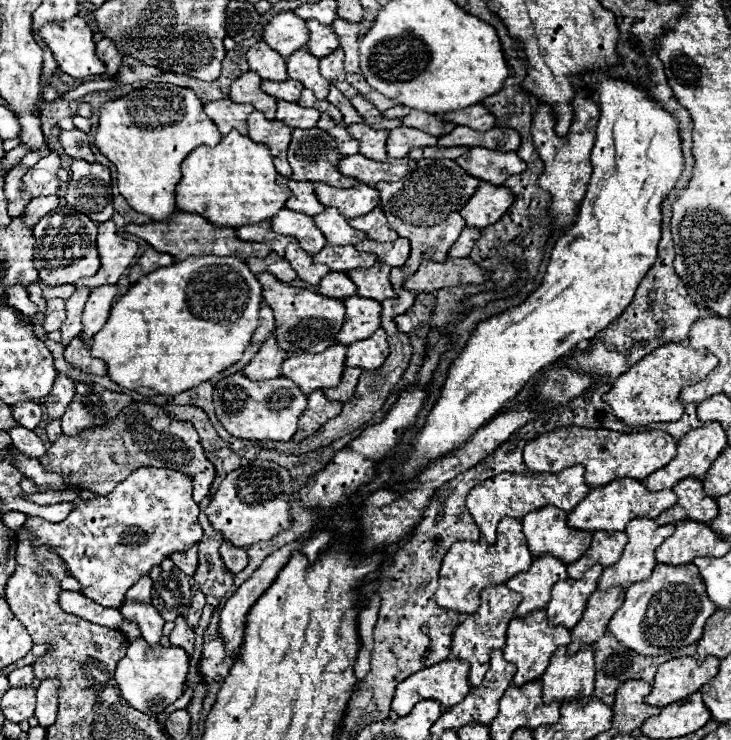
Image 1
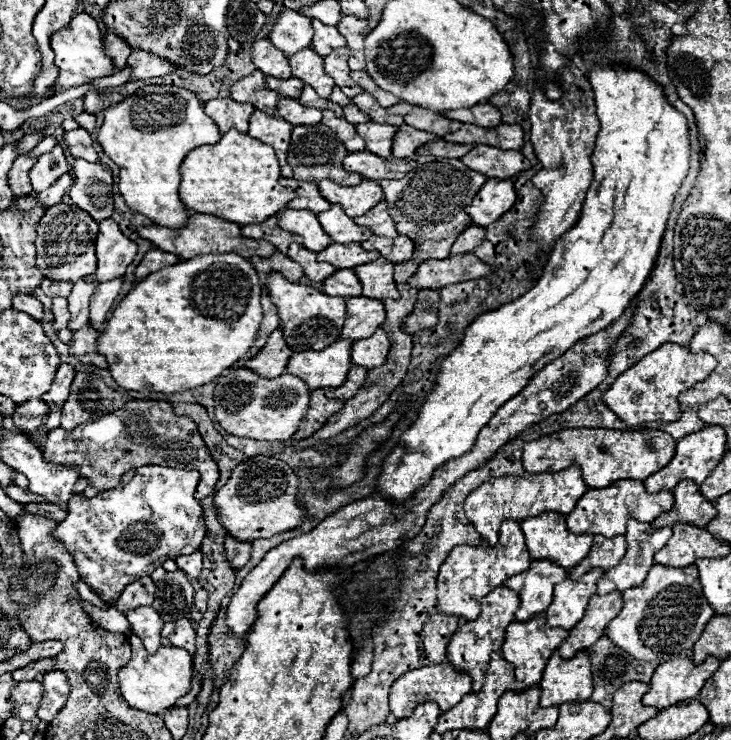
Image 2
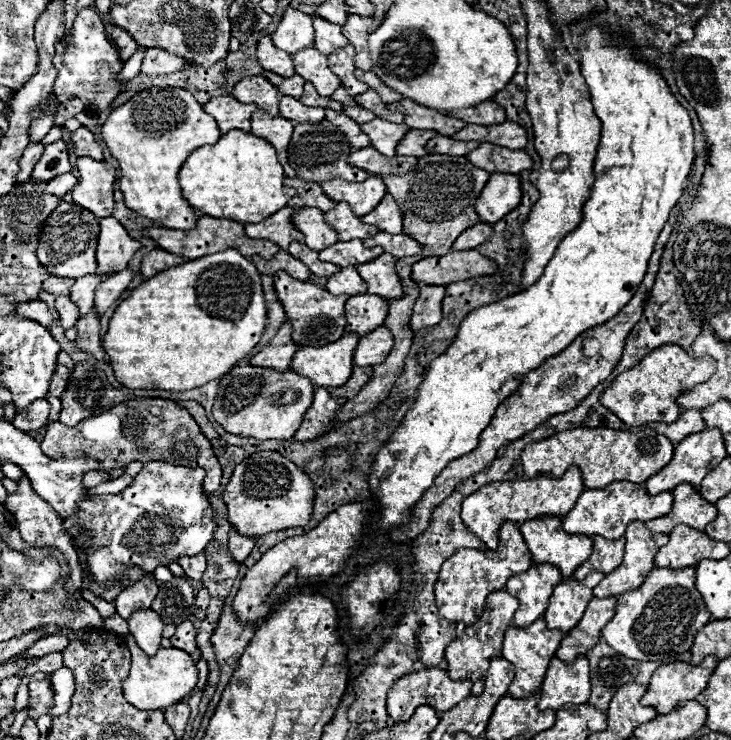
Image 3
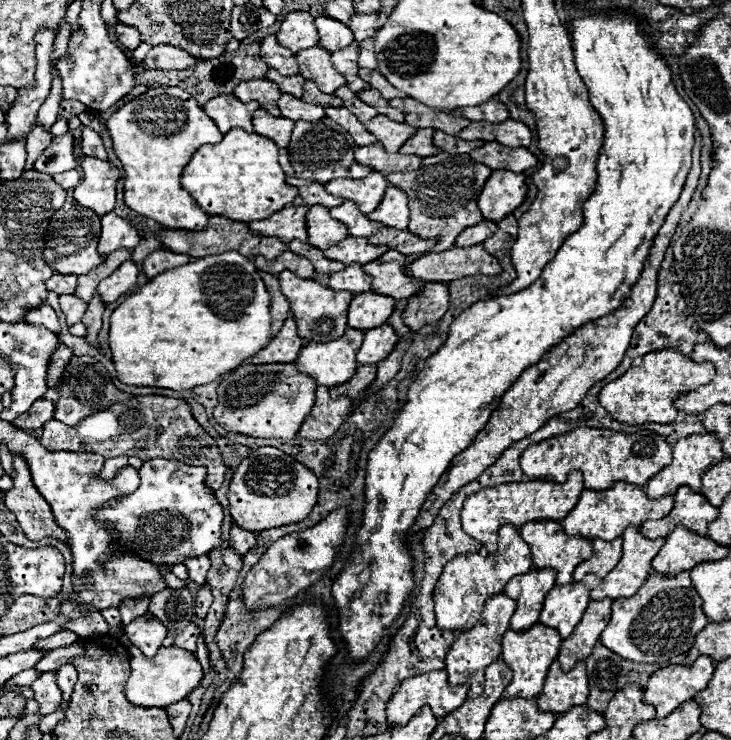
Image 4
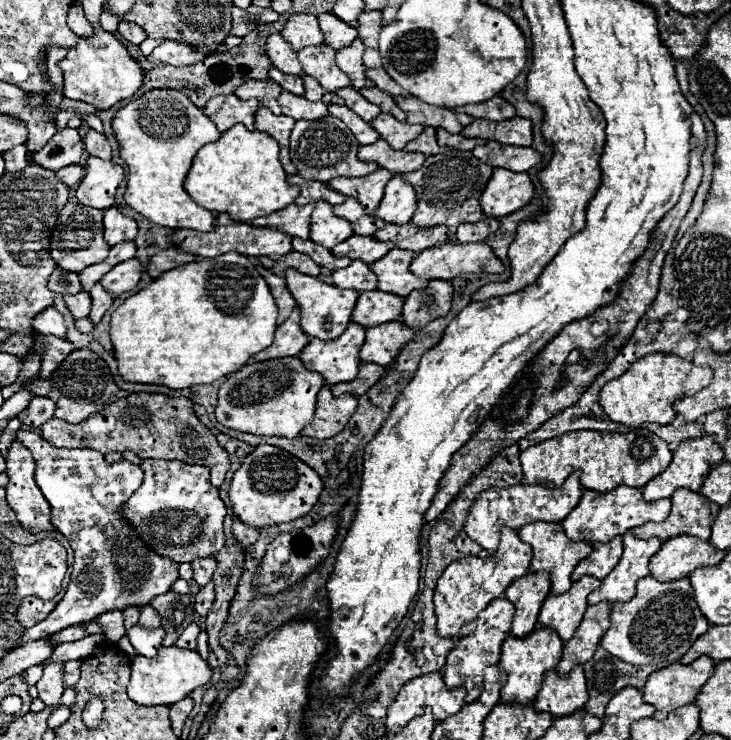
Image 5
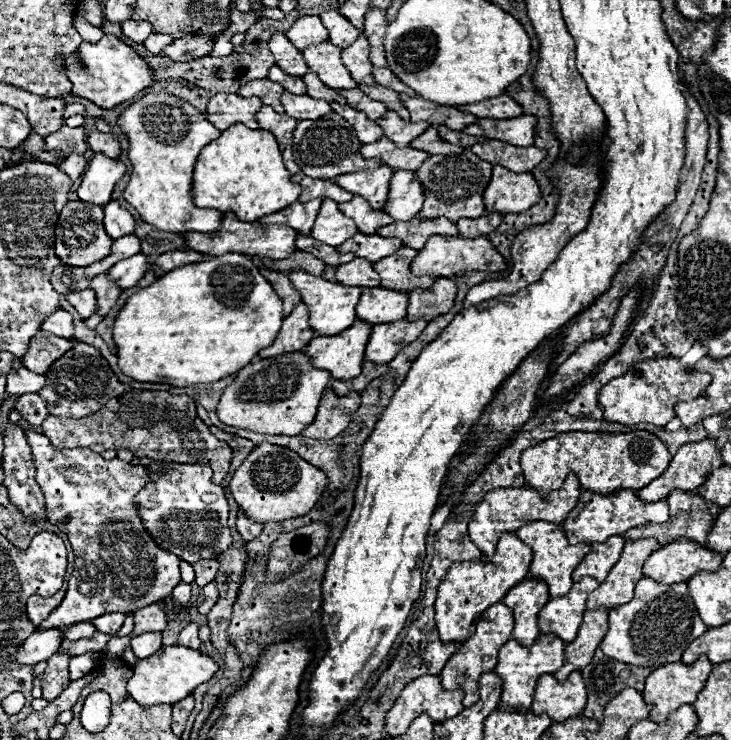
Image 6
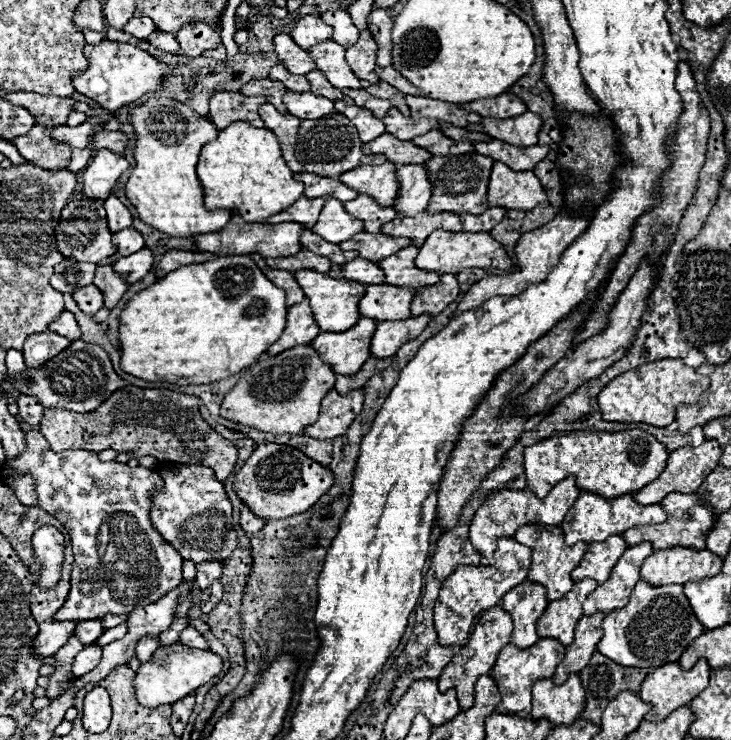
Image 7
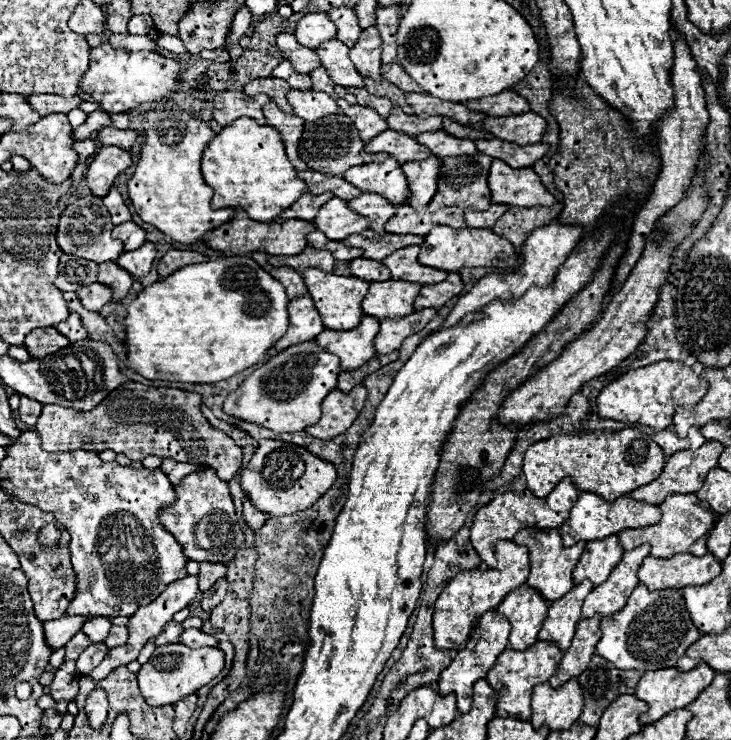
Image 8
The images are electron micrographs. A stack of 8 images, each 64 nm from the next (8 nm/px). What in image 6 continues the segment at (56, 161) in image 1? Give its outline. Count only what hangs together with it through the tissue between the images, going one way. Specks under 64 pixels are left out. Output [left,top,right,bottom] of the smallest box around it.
[46,126,88,160]

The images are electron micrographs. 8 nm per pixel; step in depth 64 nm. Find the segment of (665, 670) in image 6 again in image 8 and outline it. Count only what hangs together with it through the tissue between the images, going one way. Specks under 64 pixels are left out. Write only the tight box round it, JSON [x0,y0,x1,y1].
[636,664,714,724]

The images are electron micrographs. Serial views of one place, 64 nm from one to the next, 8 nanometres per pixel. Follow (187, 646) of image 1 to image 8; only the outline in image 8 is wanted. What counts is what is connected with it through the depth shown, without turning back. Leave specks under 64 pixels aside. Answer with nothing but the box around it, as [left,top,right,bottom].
[180,628,216,648]

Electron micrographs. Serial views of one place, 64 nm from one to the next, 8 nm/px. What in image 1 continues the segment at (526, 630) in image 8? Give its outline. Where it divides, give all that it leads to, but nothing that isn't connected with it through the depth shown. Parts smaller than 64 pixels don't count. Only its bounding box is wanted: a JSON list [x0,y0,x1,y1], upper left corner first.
[505,556,566,618]

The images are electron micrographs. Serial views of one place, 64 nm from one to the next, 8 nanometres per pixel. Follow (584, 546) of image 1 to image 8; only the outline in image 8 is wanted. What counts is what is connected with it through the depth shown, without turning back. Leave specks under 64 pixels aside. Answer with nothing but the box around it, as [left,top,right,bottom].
[514,528,586,602]

